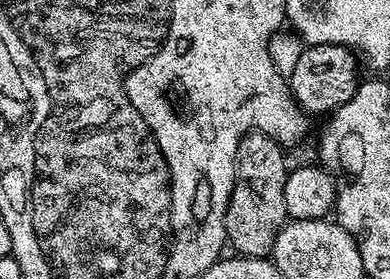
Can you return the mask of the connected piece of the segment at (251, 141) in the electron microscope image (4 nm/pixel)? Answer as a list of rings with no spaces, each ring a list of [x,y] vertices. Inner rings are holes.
[[[251,131],[241,137],[237,159],[237,177],[225,215],[225,239],[236,255],[265,258],[272,253],[276,236],[287,223],[283,202],[285,148],[274,137]]]

